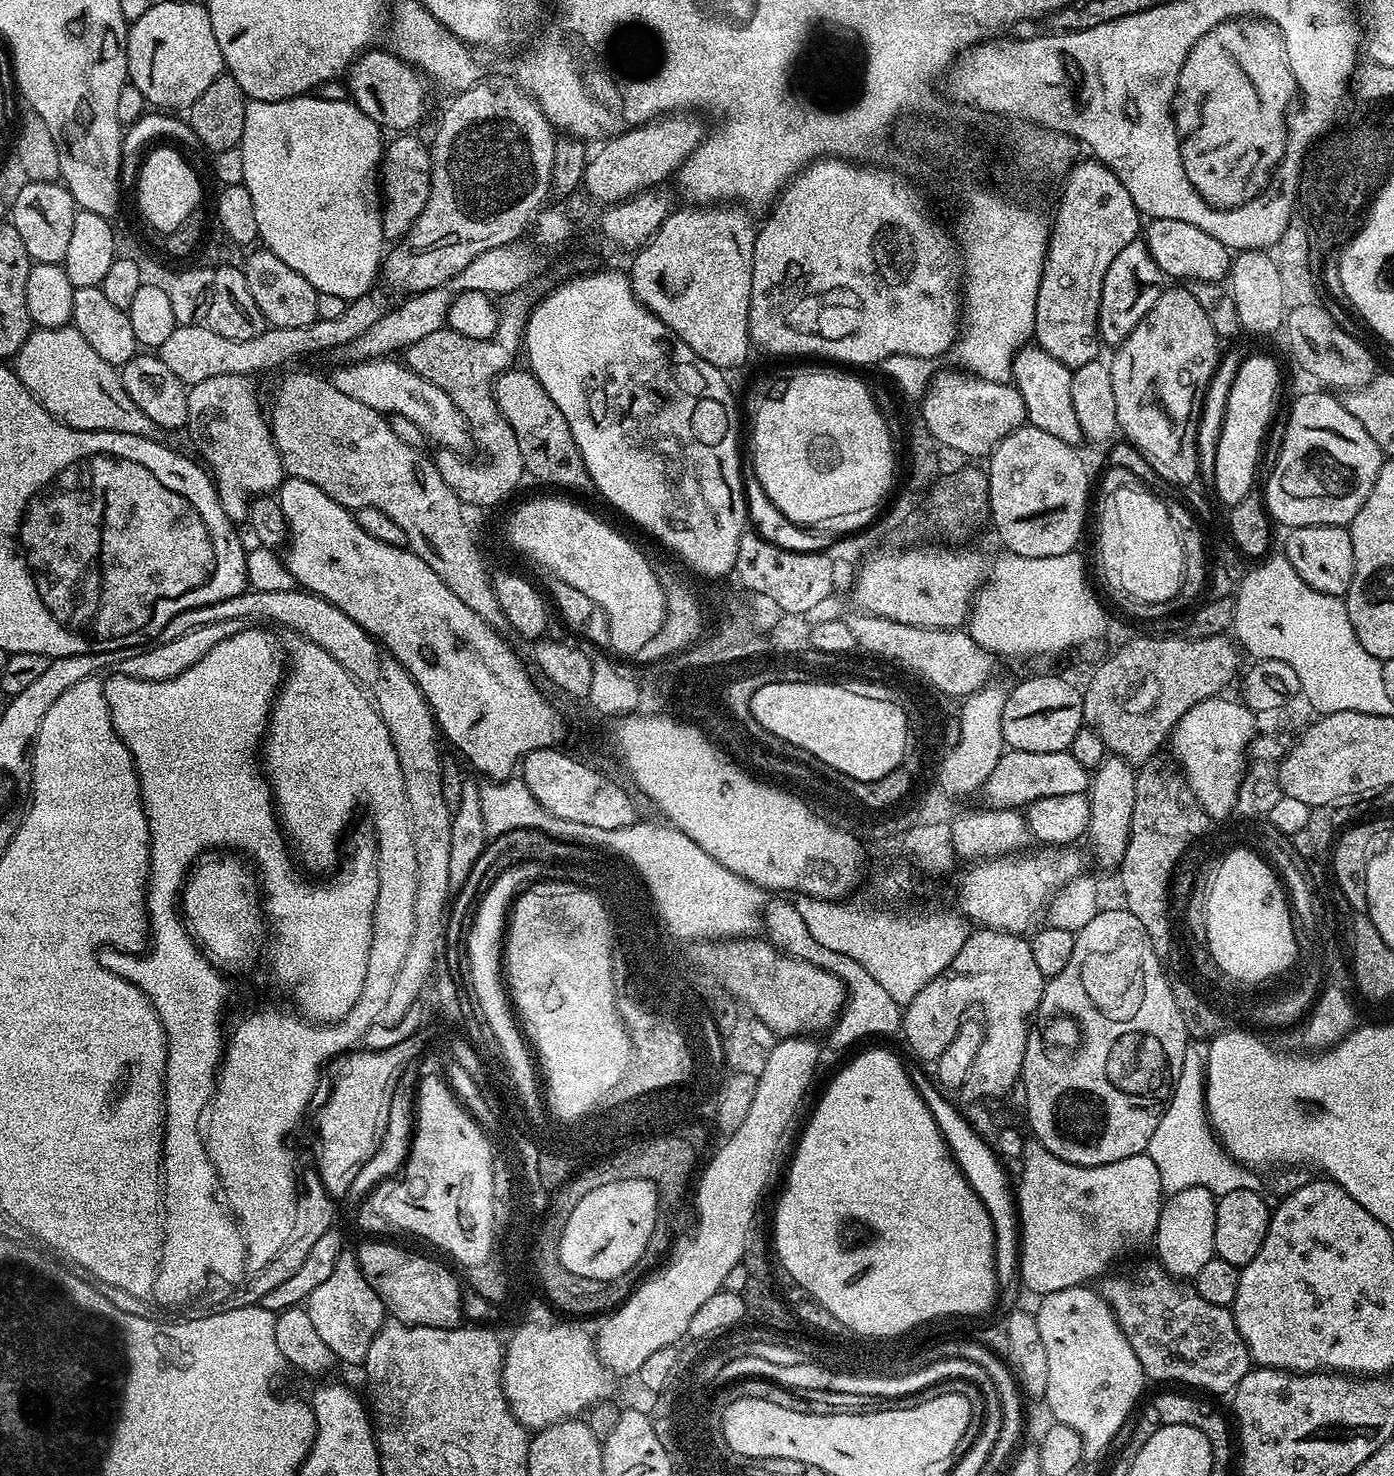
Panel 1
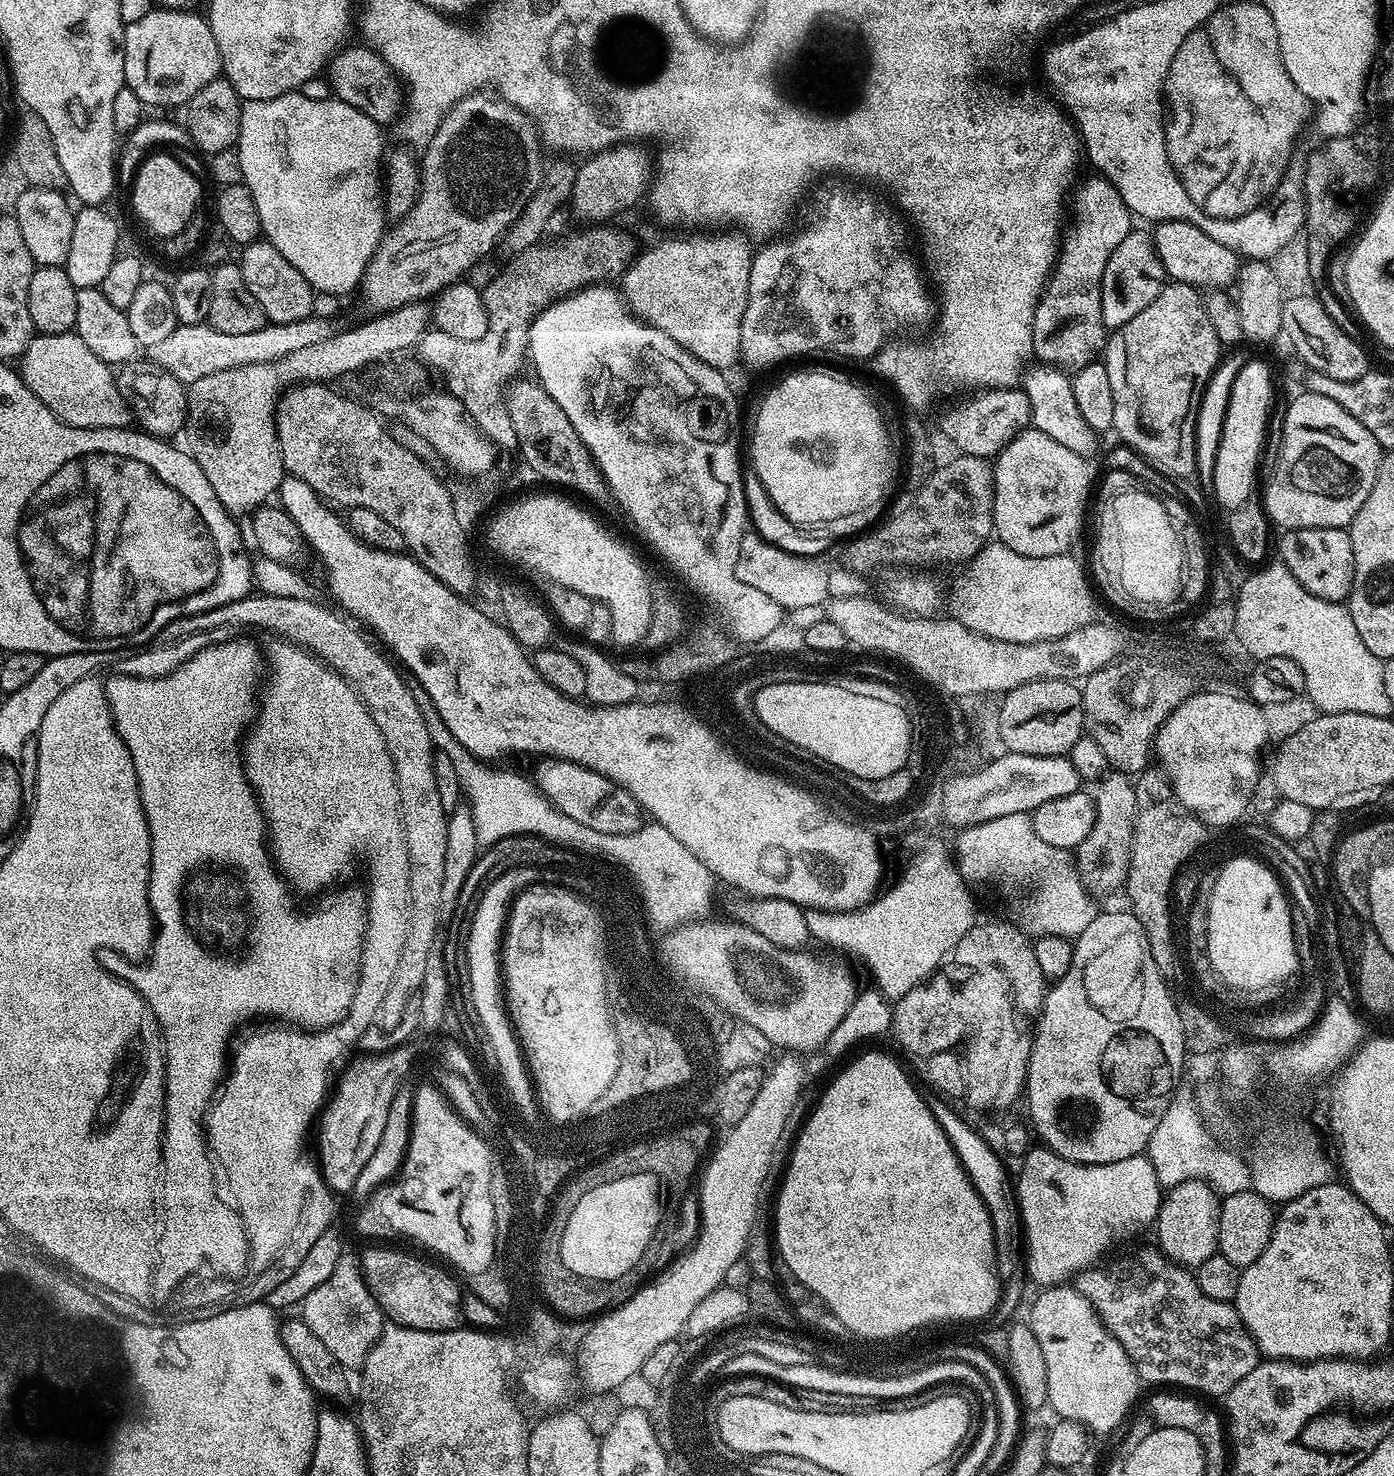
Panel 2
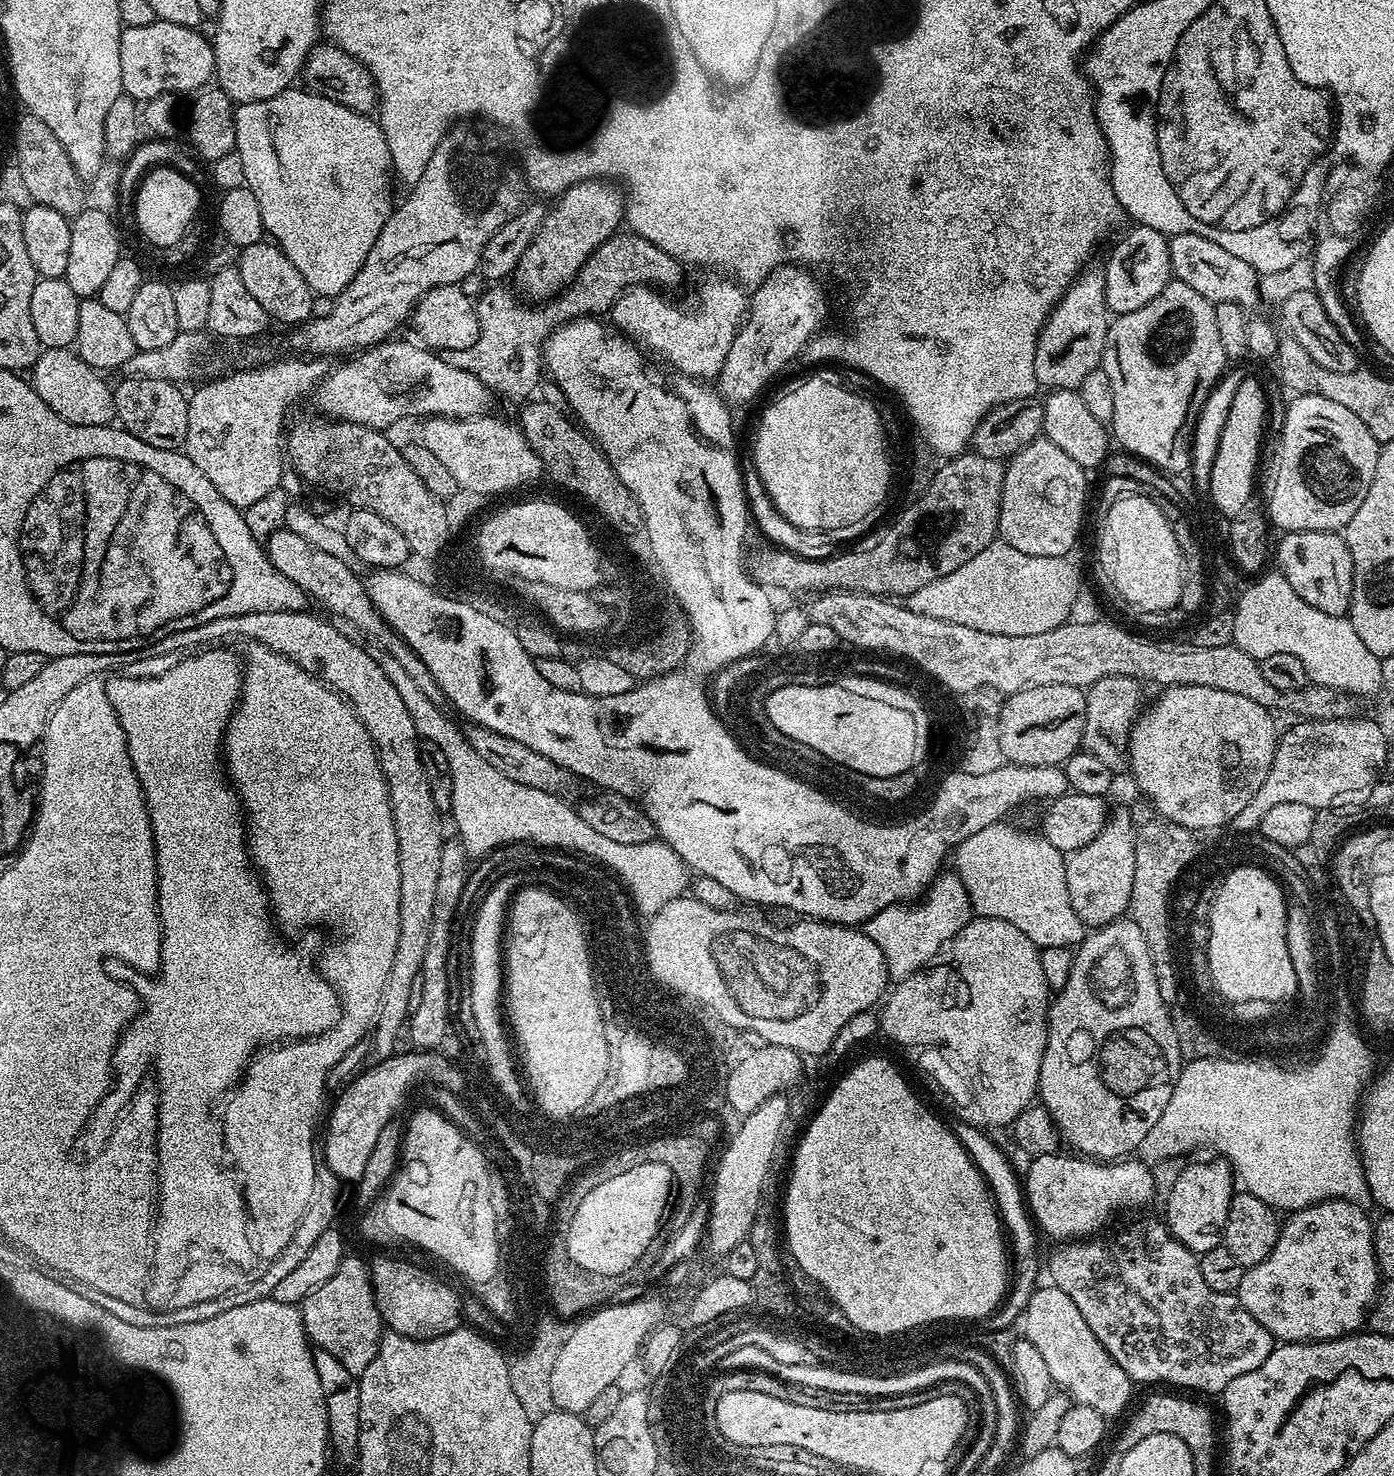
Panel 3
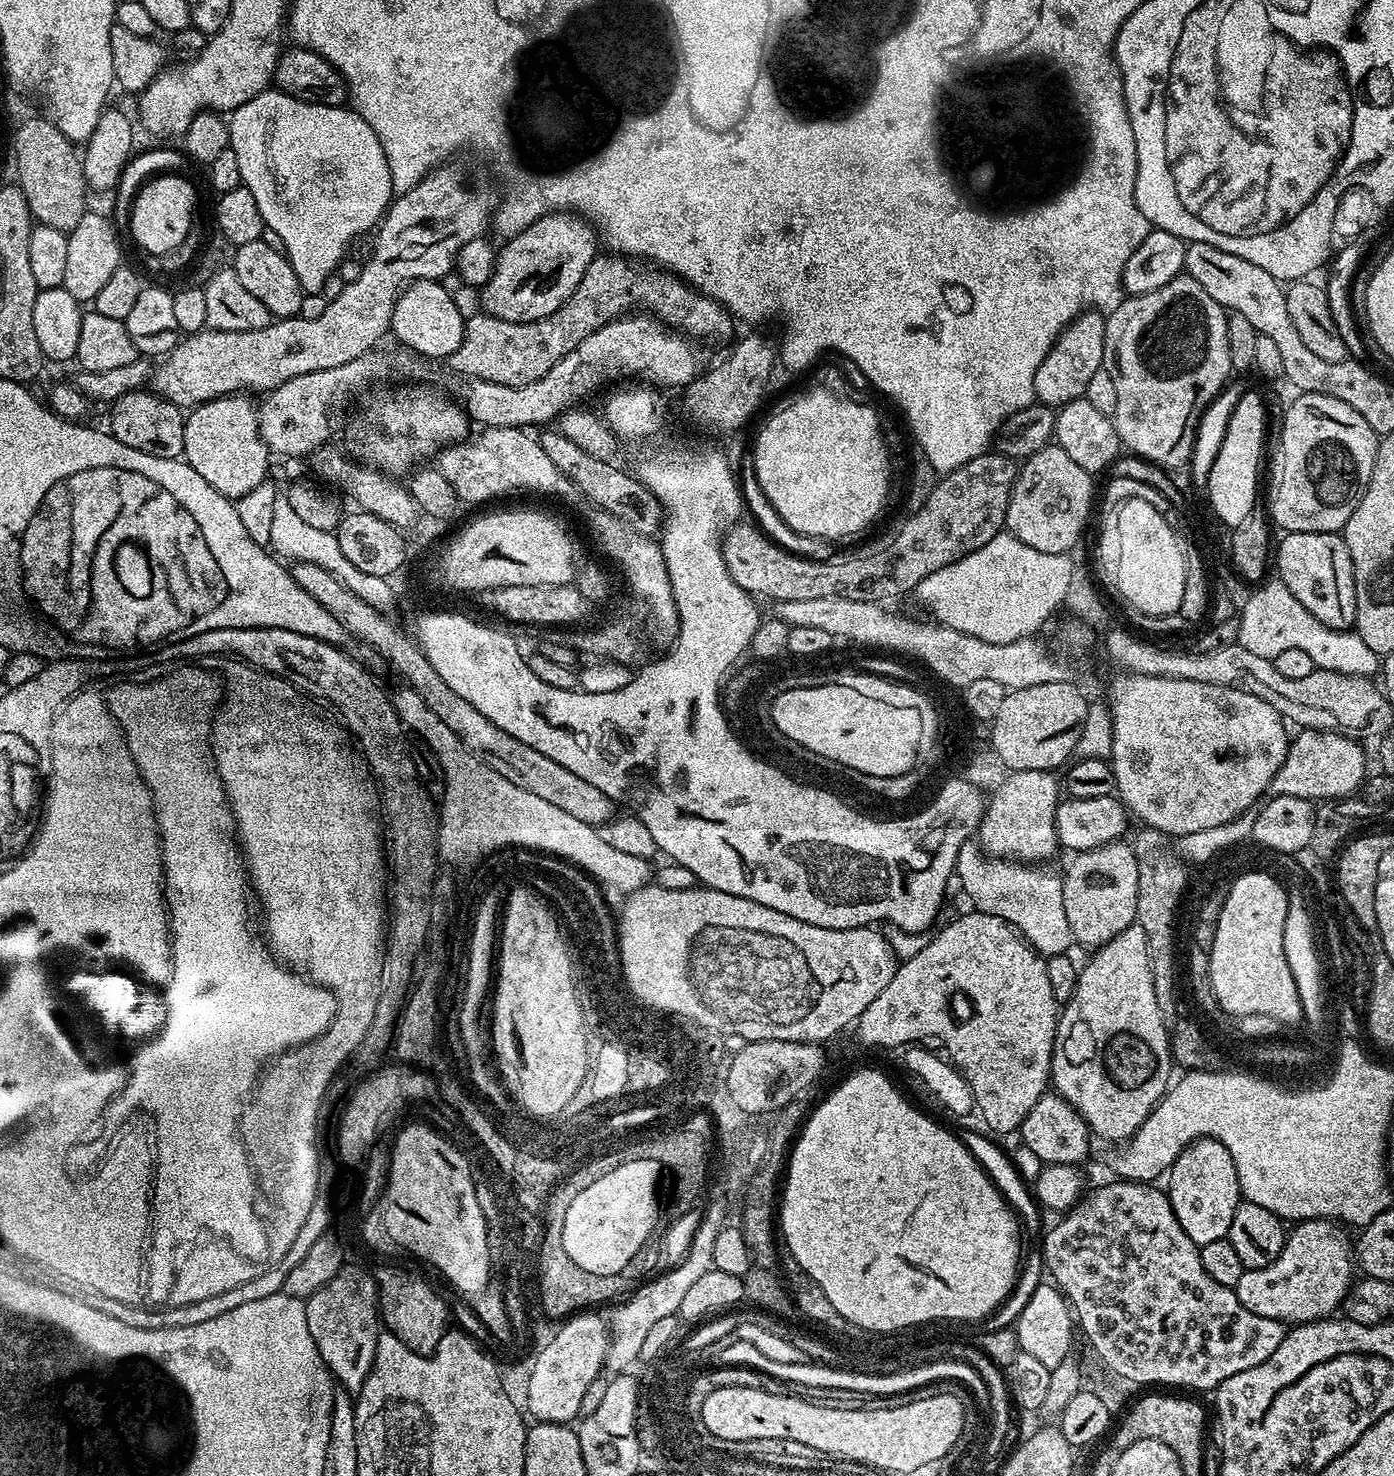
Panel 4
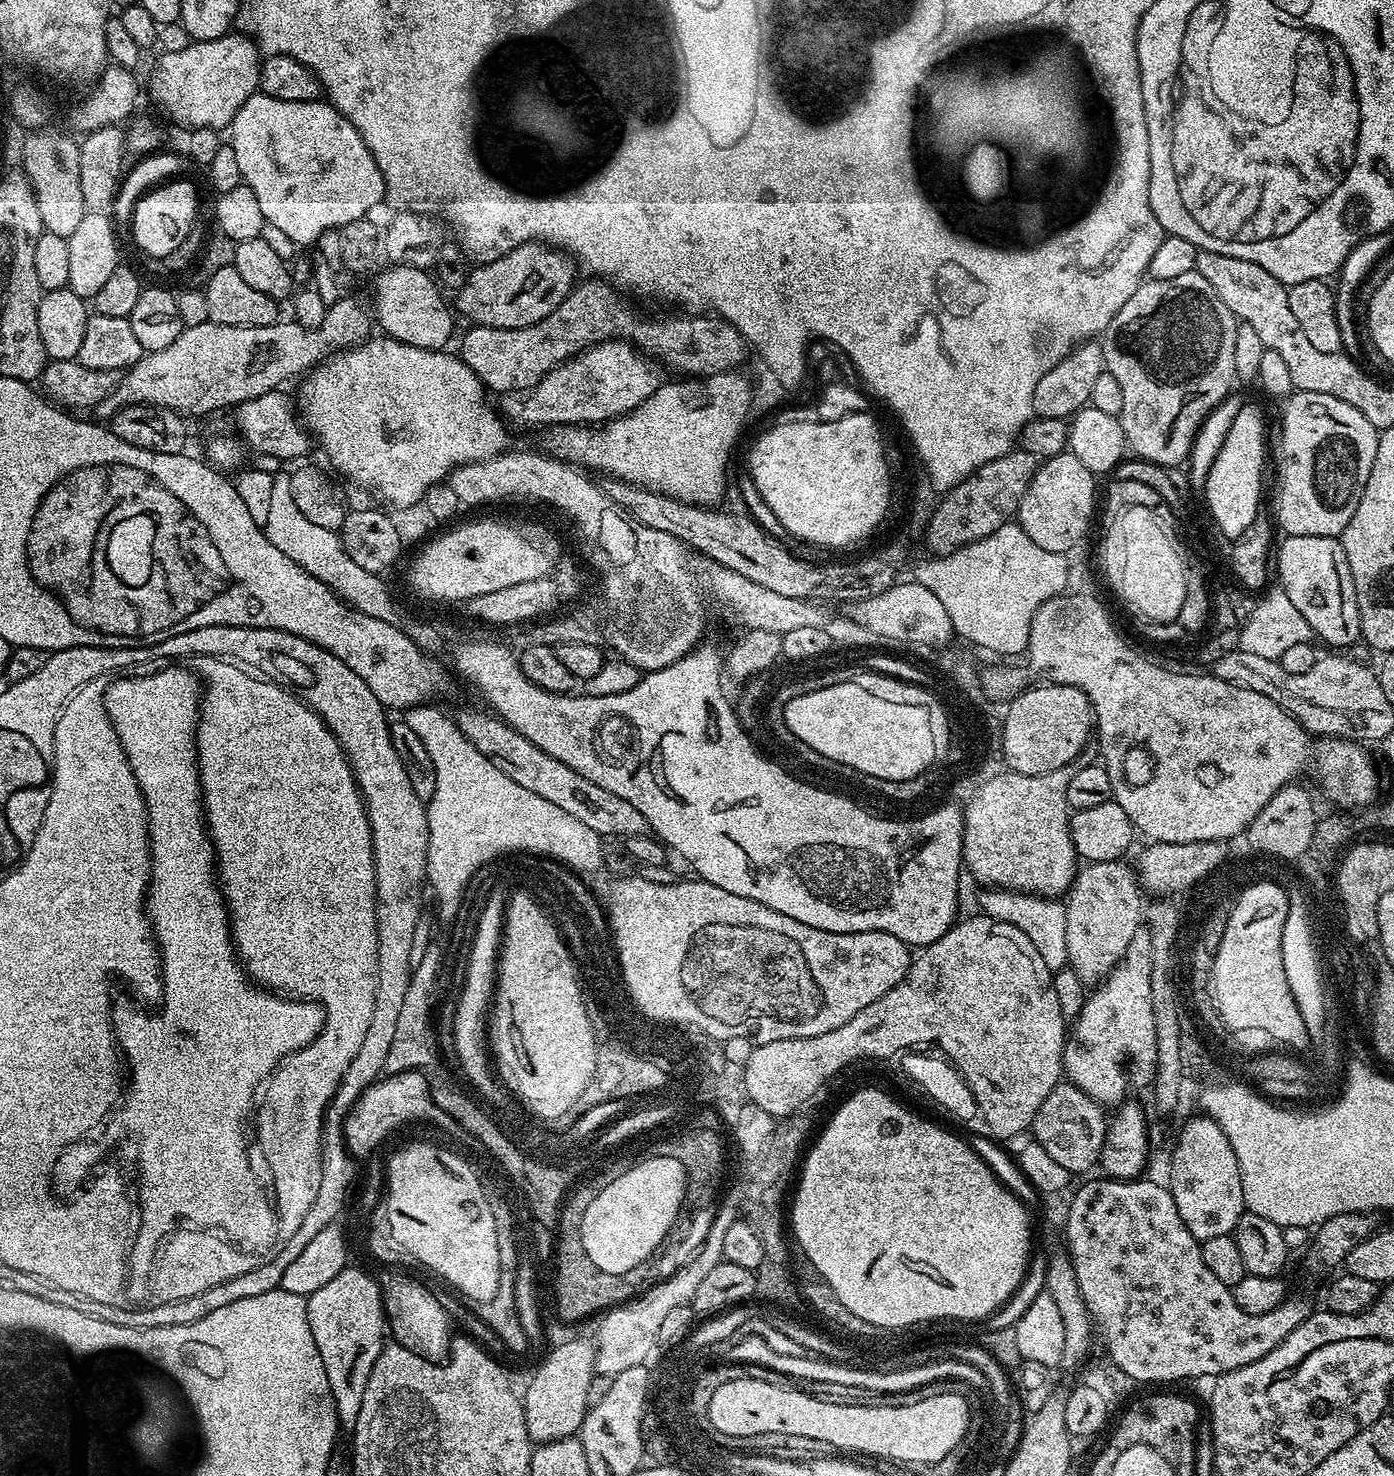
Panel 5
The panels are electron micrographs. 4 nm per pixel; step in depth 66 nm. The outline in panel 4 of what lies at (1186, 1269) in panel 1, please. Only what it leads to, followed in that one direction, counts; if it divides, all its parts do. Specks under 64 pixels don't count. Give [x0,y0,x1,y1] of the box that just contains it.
[1167,1138,1242,1246]

